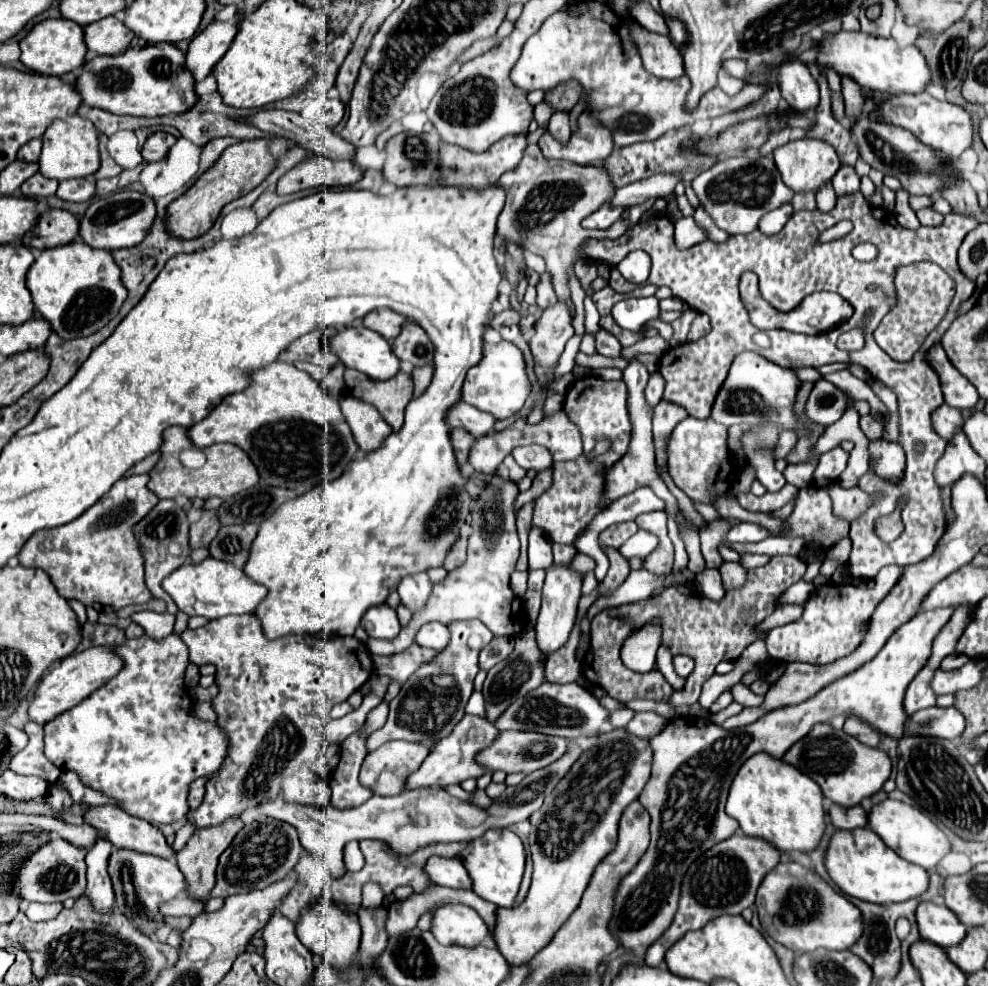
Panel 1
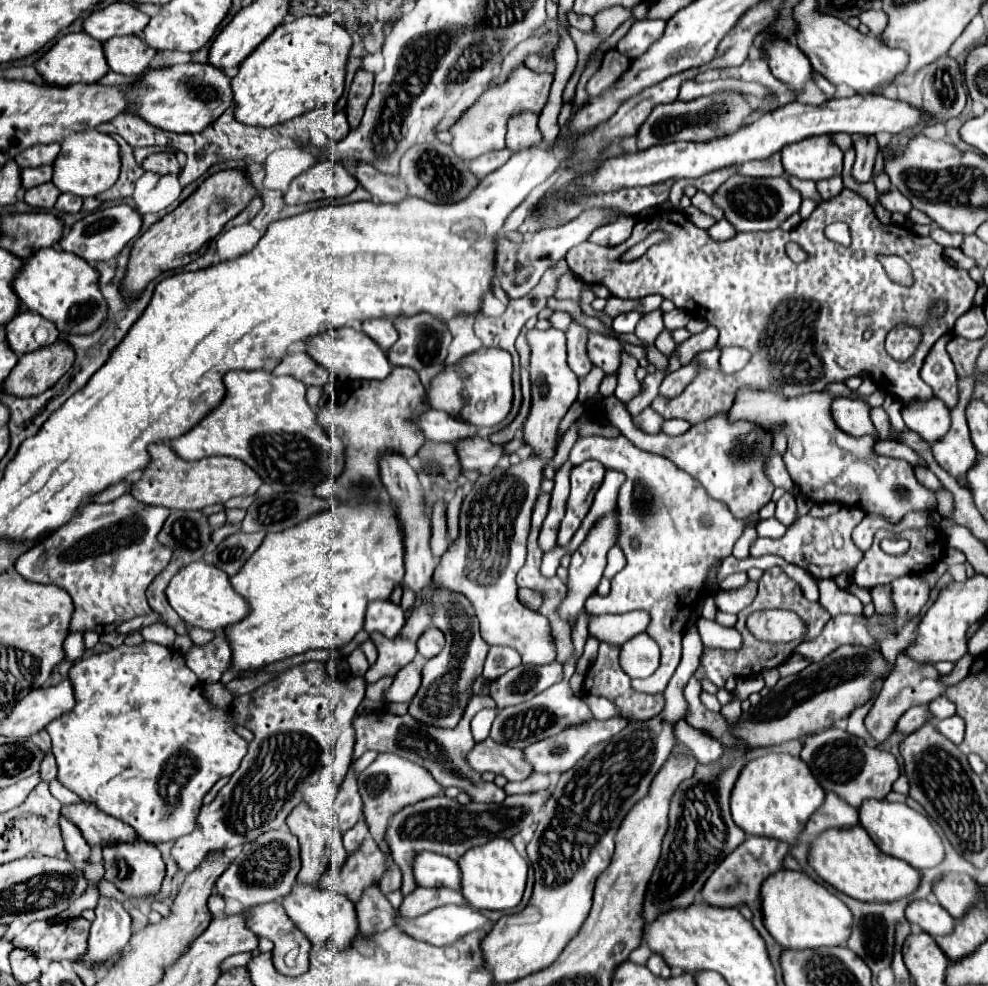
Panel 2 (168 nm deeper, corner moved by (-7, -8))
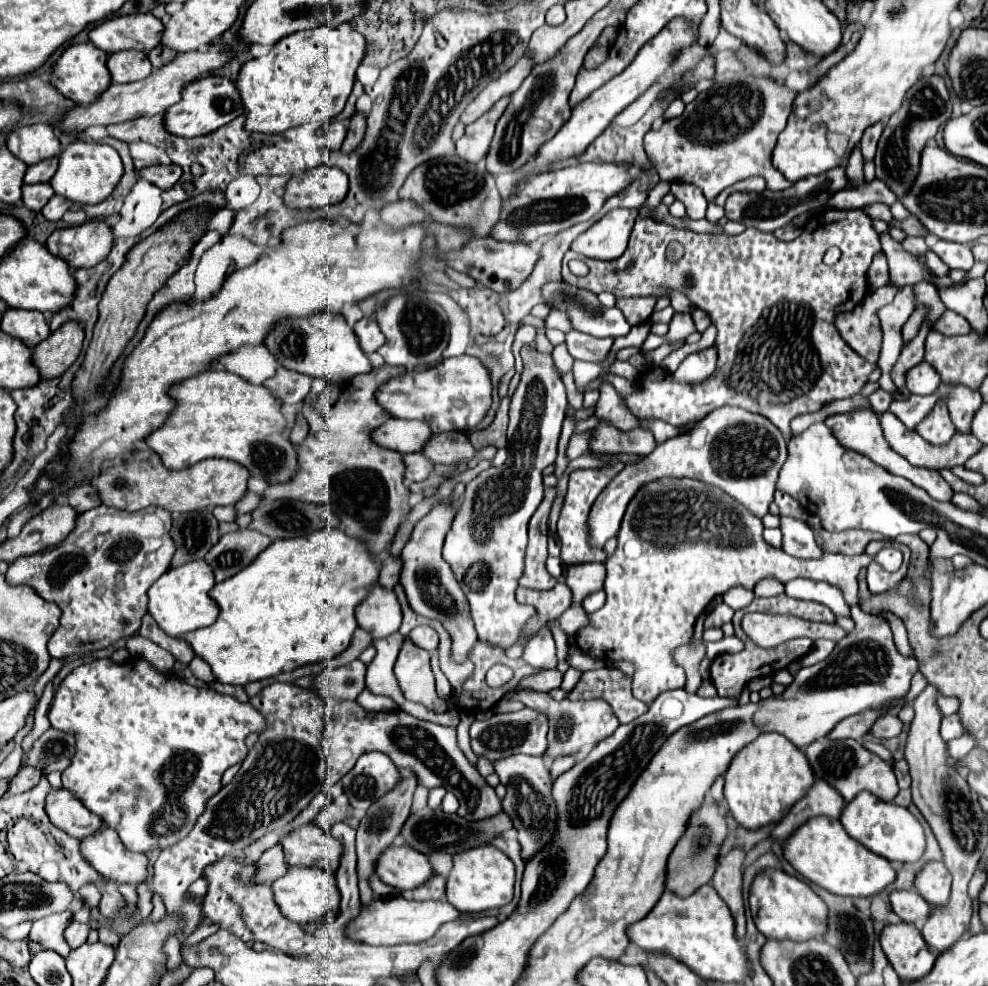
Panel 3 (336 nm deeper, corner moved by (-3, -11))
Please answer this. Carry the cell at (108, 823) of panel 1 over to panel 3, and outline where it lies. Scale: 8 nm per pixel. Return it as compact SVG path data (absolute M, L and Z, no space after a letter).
M65 787L53 789L47 795L45 813L55 827L63 829L65 833L69 833L71 837L77 837L77 839L83 839L83 837L95 833L95 829L99 829L103 825L99 821L99 817L95 817L79 801L79 797L71 791L67 791Z

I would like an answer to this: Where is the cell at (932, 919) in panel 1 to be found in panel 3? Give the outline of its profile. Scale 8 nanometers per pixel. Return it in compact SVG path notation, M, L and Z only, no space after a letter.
M915 889L893 891L889 895L889 903L891 909L895 909L895 913L901 917L901 921L913 923L917 927L923 925L931 913L931 907L927 905L927 901L923 901L923 897L919 897L919 893L915 893Z

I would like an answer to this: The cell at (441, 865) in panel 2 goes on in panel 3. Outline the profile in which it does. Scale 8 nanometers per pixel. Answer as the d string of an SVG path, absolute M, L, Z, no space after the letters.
M389 845L375 861L375 873L395 889L415 889L433 875L427 855L411 847Z

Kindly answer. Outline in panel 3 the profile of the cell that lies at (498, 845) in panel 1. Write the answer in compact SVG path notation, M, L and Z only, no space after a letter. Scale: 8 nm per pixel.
M479 845L453 857L453 869L447 877L447 901L461 913L481 913L497 909L513 899L515 865L493 845Z

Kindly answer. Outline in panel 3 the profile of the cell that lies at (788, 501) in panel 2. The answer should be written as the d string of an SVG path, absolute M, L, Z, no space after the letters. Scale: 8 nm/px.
M781 517L783 531L783 551L797 559L819 559L823 551L817 547L813 531L797 519Z

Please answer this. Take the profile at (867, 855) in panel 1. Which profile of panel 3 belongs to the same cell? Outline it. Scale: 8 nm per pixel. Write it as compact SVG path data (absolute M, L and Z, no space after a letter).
M811 817L811 821L805 821L793 837L787 837L783 843L783 857L793 865L793 869L797 873L801 873L805 879L813 881L815 885L835 893L835 895L853 895L853 897L867 897L873 893L879 893L881 889L885 889L891 881L895 881L895 869L893 865L881 857L875 855L873 851L869 851L867 847L863 847L861 843L857 843L855 839L851 839L845 831L843 825L835 819L829 817Z

